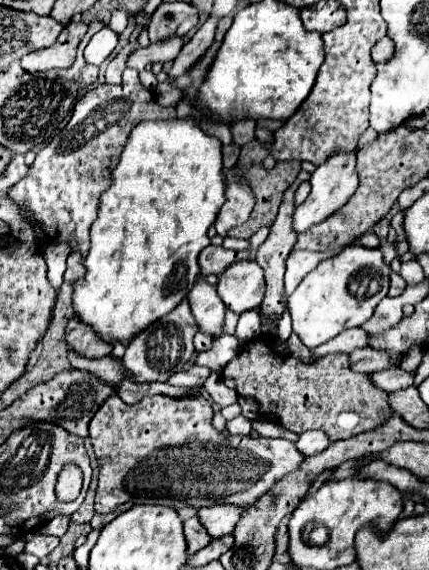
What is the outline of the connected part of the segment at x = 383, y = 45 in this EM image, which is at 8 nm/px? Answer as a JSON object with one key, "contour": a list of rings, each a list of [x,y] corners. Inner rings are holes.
{"contour":[[[387,36],[381,38],[373,48],[371,48],[371,58],[375,62],[385,62],[393,56],[393,40],[389,40]]]}

